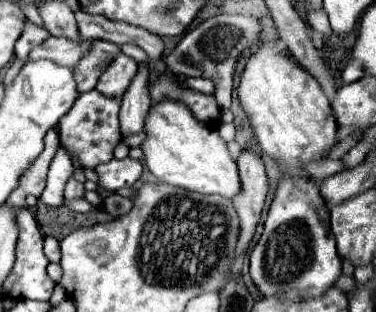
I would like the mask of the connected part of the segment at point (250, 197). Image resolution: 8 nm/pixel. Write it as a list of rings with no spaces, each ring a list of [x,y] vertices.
[[[257,148],[243,150],[243,154],[237,160],[239,166],[239,178],[241,178],[241,190],[239,196],[235,196],[233,204],[241,220],[241,234],[239,234],[239,244],[235,250],[235,256],[239,256],[249,240],[253,238],[255,226],[261,216],[261,208],[269,190],[265,166],[259,158]]]

